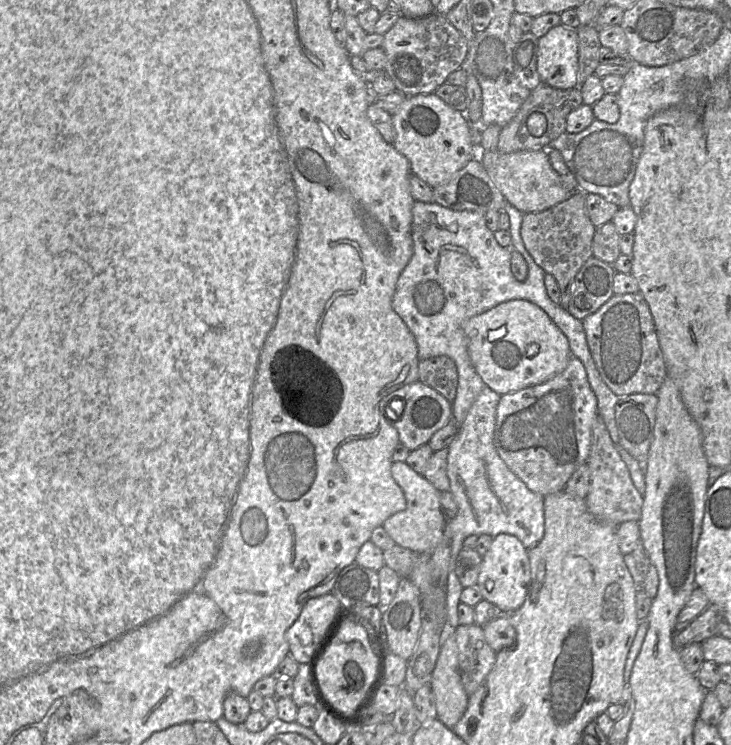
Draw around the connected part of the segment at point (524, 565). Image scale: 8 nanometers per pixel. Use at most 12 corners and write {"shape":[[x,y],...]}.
{"shape":[[495,536],[482,556],[483,599],[511,614],[531,580],[528,549]]}

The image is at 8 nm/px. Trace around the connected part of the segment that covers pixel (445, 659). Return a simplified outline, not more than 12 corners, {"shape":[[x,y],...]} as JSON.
{"shape":[[454,633],[441,644],[430,687],[437,719],[452,729],[469,698]]}

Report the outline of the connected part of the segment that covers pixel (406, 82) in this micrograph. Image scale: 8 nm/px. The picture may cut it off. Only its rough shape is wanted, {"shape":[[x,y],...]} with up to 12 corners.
{"shape":[[402,15],[384,72],[405,96],[431,94],[469,42],[445,15]]}

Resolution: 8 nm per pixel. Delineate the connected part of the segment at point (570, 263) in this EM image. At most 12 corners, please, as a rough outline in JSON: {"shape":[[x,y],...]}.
{"shape":[[579,190],[523,216],[524,246],[568,309],[596,231]]}

